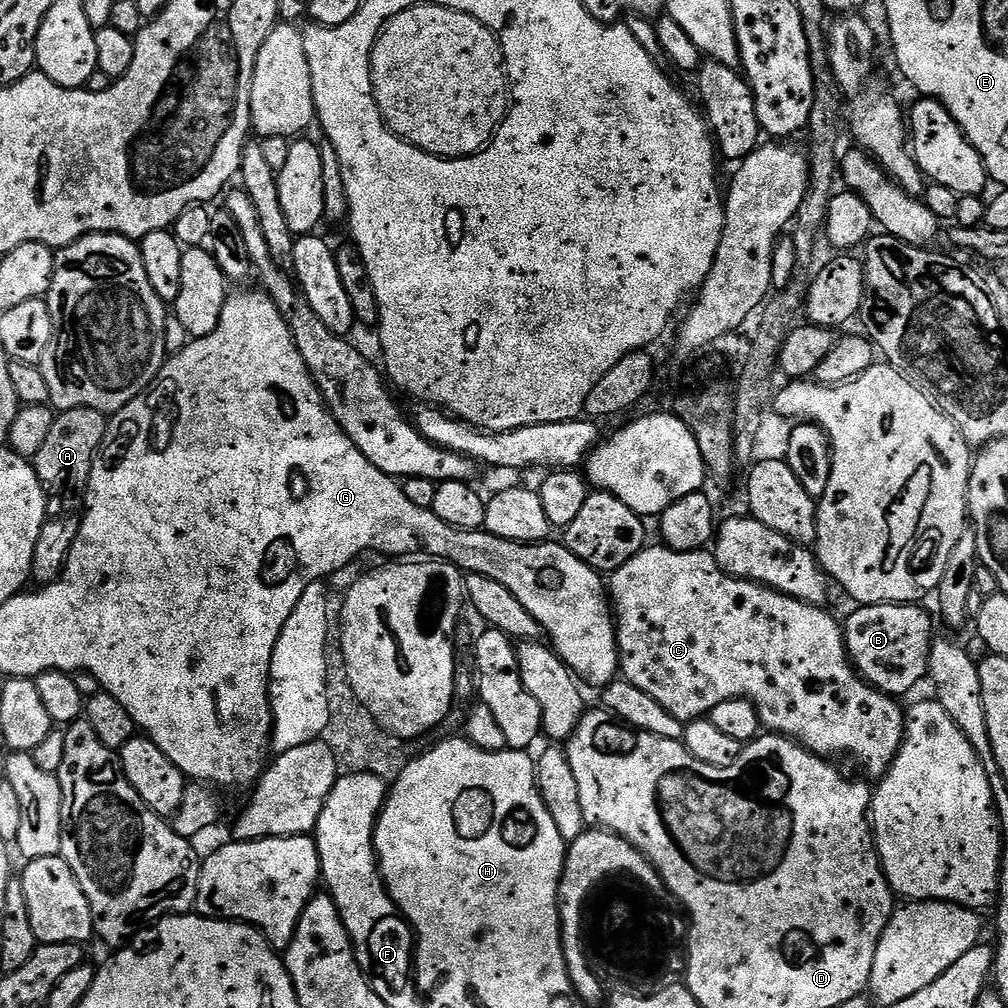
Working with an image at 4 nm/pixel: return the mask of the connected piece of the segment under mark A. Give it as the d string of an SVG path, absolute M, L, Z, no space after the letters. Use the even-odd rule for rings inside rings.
M75 408L69 412L60 412L56 416L54 426L50 426L50 434L42 450L34 457L34 467L40 484L43 486L48 498L48 510L52 514L64 514L69 510L81 507L84 493L88 490L88 479L93 462L96 461L96 453L100 451L100 444L104 435L108 433L108 420L105 413L96 412L93 408Z

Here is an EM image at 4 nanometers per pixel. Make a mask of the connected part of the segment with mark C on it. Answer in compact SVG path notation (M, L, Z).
M667 546L659 547L645 547L644 551L630 558L626 566L622 566L610 576L610 600L614 605L616 646L620 649L620 672L623 679L630 681L638 690L646 693L655 704L660 705L671 716L685 722L707 717L714 710L714 706L722 706L722 702L748 700L756 708L761 725L769 733L787 736L789 740L804 745L815 756L825 758L849 756L865 772L863 773L865 777L882 778L888 773L888 768L900 752L904 741L906 712L903 707L900 709L896 705L899 703L893 697L885 696L858 675L851 660L848 659L848 648L844 645L844 630L839 619L836 621L834 617L823 612L825 610L823 607L803 604L800 600L774 592L762 584L754 584L749 580L738 580L734 576L726 575L716 564L715 555L711 551L675 552Z

